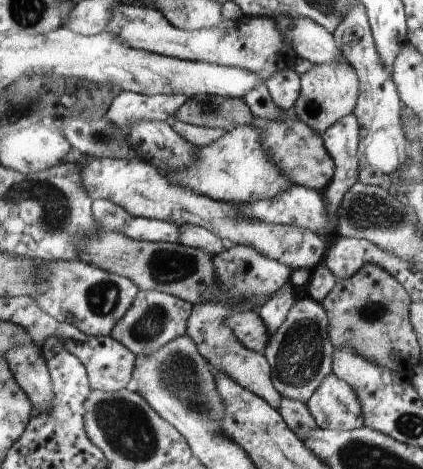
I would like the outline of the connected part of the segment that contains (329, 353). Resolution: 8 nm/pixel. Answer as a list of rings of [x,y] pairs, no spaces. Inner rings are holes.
[[[310,295],[308,298],[302,298],[292,306],[287,320],[271,335],[271,340],[264,353],[271,362],[272,381],[279,392],[304,403],[307,403],[316,390],[323,384],[323,381],[333,373],[333,359],[335,352],[334,344],[329,336],[329,317],[328,310],[324,304],[316,301]]]

